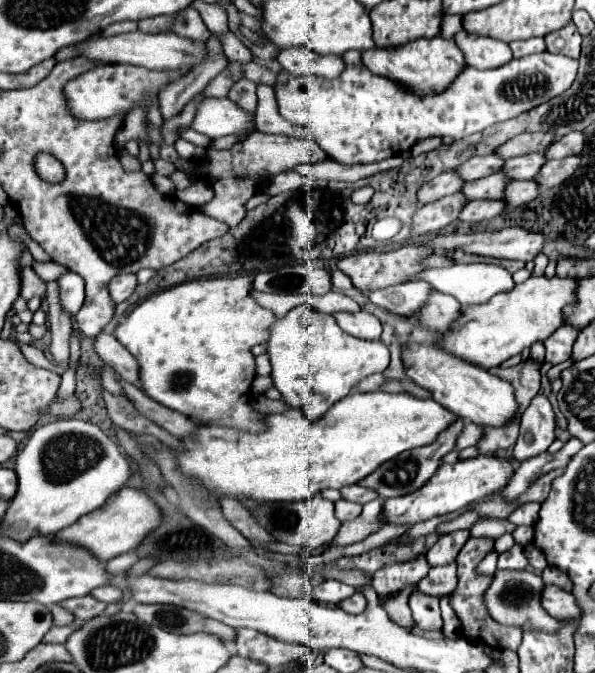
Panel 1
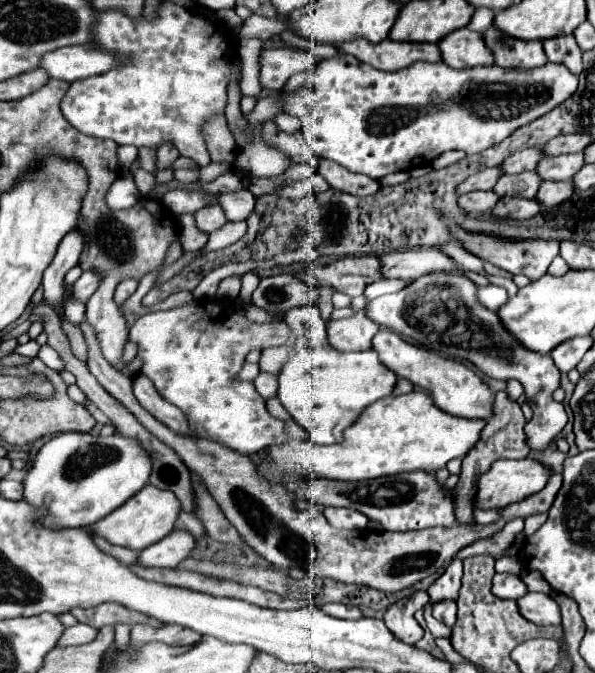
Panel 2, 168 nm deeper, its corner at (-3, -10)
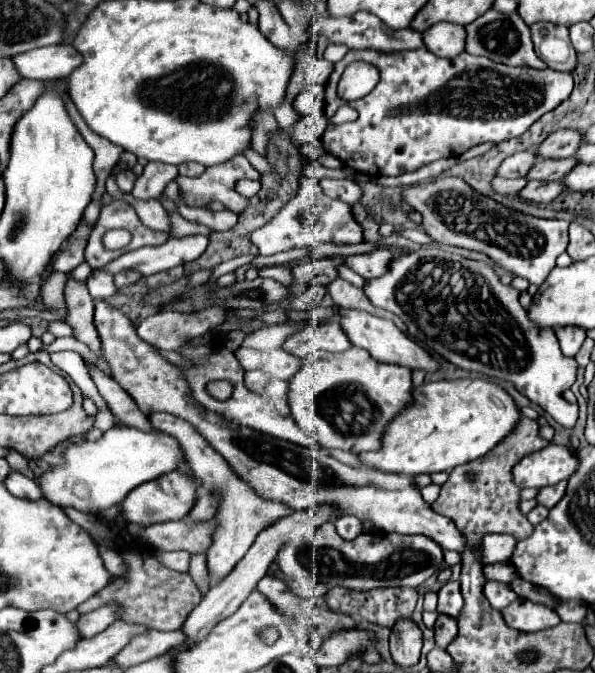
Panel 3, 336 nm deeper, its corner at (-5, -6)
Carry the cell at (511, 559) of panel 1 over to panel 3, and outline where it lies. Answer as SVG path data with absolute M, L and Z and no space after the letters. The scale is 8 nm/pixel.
M487 582L483 588L485 598L491 602L493 608L503 610L505 606L509 606L513 600L517 600L519 596L505 584L505 582Z

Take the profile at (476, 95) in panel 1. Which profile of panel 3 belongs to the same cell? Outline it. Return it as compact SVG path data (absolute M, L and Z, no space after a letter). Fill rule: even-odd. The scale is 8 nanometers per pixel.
M425 48L407 50L407 52L397 52L397 54L379 54L379 52L375 52L375 50L349 50L349 52L343 56L343 60L339 60L339 62L335 64L335 68L333 68L333 72L331 72L331 76L329 76L327 84L325 84L325 116L331 120L331 116L337 112L337 108L343 106L343 104L349 104L351 108L355 108L359 116L357 116L357 120L345 122L345 124L333 124L333 122L329 122L327 128L325 128L325 132L323 132L323 148L325 148L329 154L337 156L337 158L339 158L343 164L347 164L349 168L355 168L357 172L363 172L363 174L367 174L367 176L399 176L399 174L403 174L403 172L417 170L417 168L421 168L421 166L425 166L425 164L429 164L429 162L433 162L433 160L459 156L459 154L463 154L465 150L469 150L471 146L481 144L481 142L499 144L499 142L503 142L503 140L507 140L507 138L517 138L517 136L521 136L535 120L539 120L545 112L551 112L551 110L557 108L563 100L567 100L569 94L571 94L571 90L573 90L573 76L571 76L569 72L557 72L557 70L551 70L551 68L535 70L535 68L529 68L529 66L513 68L513 66L507 66L507 64L493 62L491 58L473 56L473 54L467 54L467 52L463 52L463 54L459 54L457 58L451 58L451 60L449 60L449 58L439 58L439 56L435 56L435 54L431 54L429 50L425 50ZM353 60L365 60L365 62L375 64L375 66L379 68L379 72L381 72L381 78L379 78L379 84L377 84L367 96L363 96L363 98L359 98L359 100L353 100L353 102L347 102L347 100L343 100L343 98L337 96L337 82L339 82L339 74L341 74L341 72L347 68L347 64L351 64Z

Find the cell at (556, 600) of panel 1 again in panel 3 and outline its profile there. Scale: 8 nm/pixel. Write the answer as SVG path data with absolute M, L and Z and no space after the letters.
M517 598L515 602L511 602L503 610L503 618L511 628L521 630L521 632L545 630L545 628L557 626L561 622L557 612L551 610L549 606L537 606L523 598Z

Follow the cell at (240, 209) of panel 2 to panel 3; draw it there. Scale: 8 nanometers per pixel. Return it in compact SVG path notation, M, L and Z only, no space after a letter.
M239 154L219 166L209 166L199 178L189 180L179 176L179 190L185 196L187 206L203 208L209 200L219 200L223 206L235 214L241 214L249 206L249 198L241 196L235 190L235 182L239 178L255 178L259 180L261 174L249 164L249 160Z

